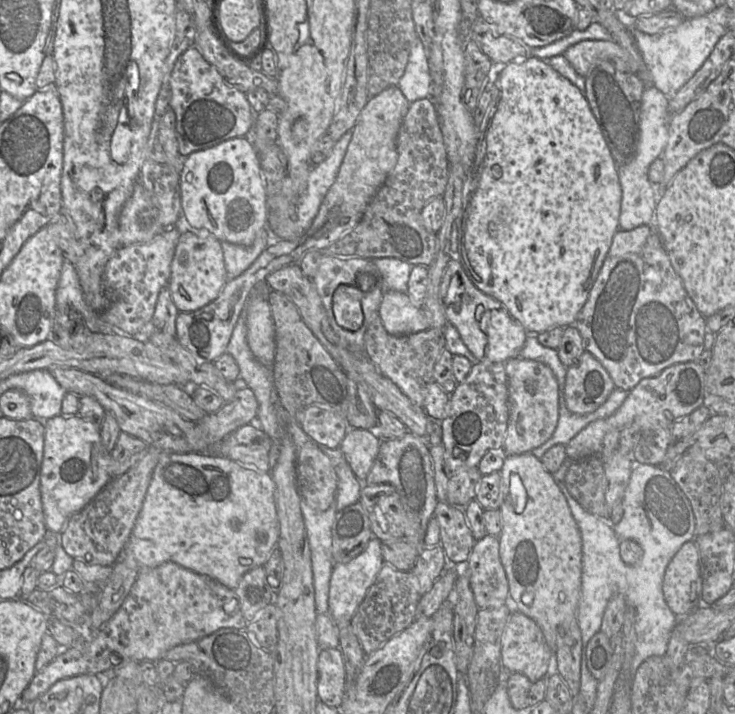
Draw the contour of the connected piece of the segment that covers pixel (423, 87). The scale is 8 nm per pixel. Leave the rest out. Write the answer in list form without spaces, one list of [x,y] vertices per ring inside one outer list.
[[[416,38],[410,50],[404,74],[397,86],[412,103],[429,96],[431,76],[424,47],[419,38]]]

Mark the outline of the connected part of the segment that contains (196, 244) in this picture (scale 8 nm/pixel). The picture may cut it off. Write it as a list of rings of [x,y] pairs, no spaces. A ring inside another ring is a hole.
[[[181,233],[171,263],[168,283],[172,300],[179,312],[192,312],[214,301],[228,281],[221,242],[213,235],[198,237]]]

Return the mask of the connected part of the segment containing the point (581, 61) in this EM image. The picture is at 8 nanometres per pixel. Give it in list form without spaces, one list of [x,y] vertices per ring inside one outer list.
[[[583,40],[570,46],[563,56],[583,77],[596,62],[603,60],[613,62],[623,72],[631,72],[629,54],[614,40]]]

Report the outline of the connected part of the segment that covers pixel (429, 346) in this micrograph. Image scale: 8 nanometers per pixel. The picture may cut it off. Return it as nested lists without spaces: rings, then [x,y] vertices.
[[[376,316],[365,332],[364,344],[368,357],[380,372],[396,384],[414,405],[423,408],[425,389],[434,382],[434,366],[445,349],[443,329],[429,328],[409,335],[393,336],[385,330],[380,316]]]

